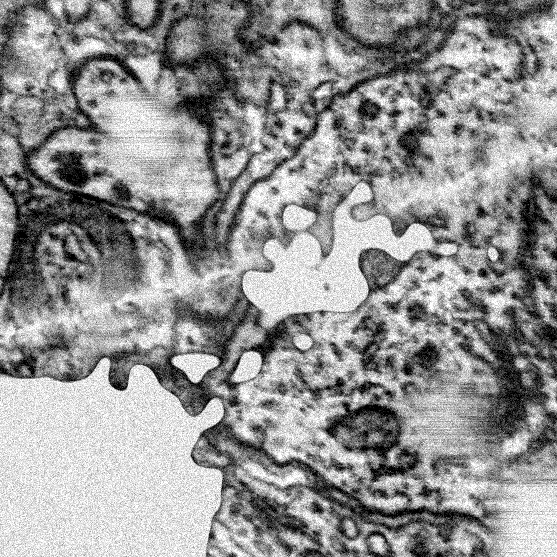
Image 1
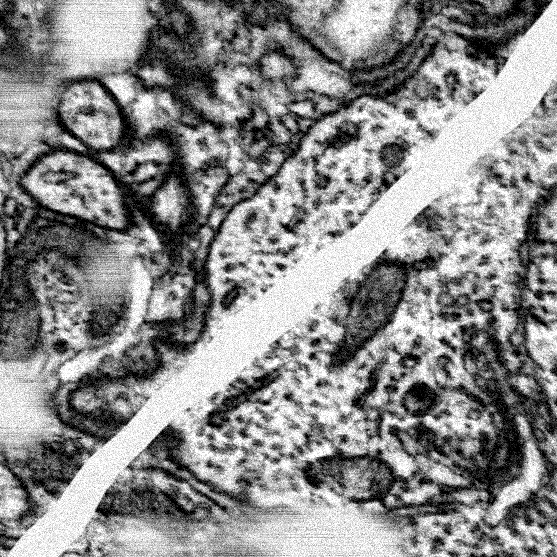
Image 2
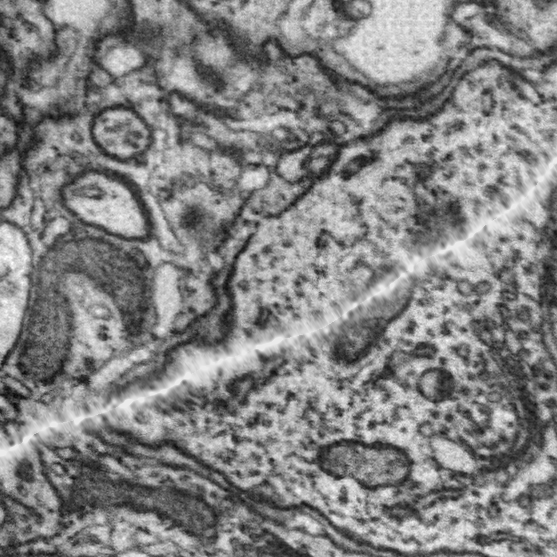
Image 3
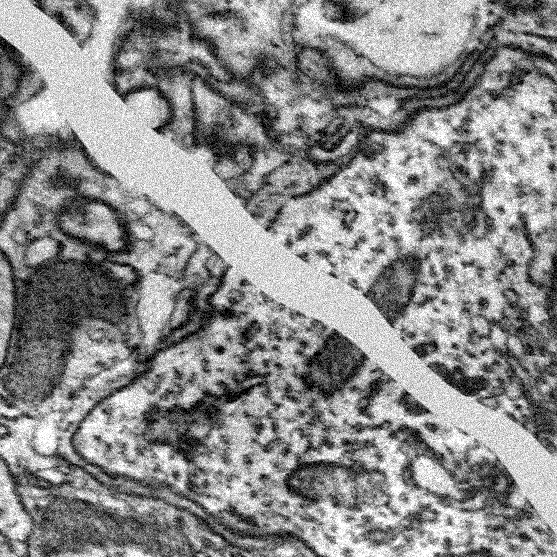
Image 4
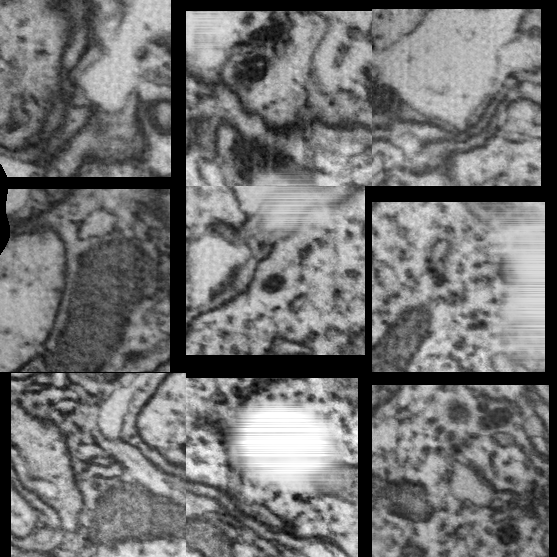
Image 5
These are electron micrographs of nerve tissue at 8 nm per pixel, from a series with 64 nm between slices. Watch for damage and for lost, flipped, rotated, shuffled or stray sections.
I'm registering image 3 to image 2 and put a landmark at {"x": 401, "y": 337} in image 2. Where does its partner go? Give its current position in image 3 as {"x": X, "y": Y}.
{"x": 418, "y": 321}

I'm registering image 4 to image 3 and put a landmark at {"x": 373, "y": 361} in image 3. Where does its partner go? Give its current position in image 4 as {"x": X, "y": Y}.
{"x": 354, "y": 378}

